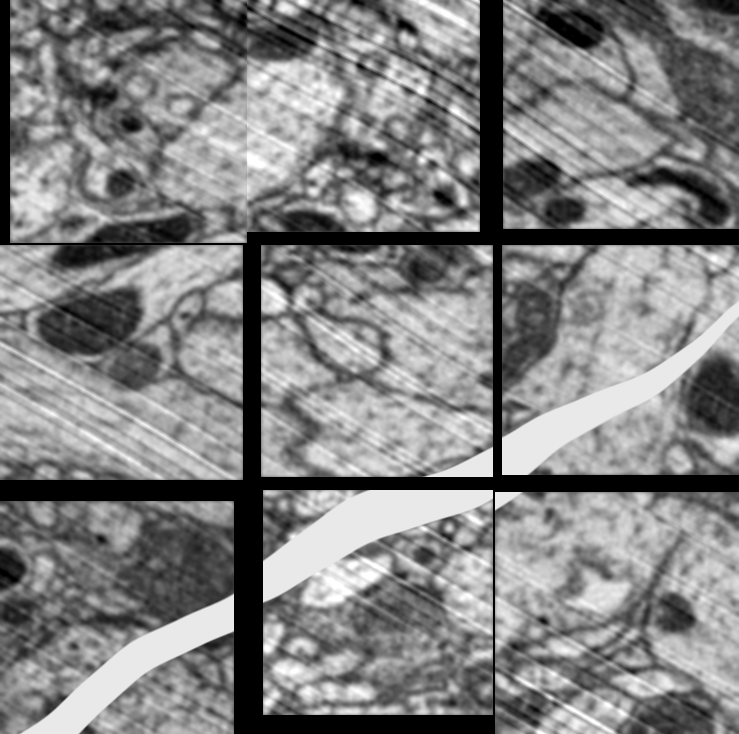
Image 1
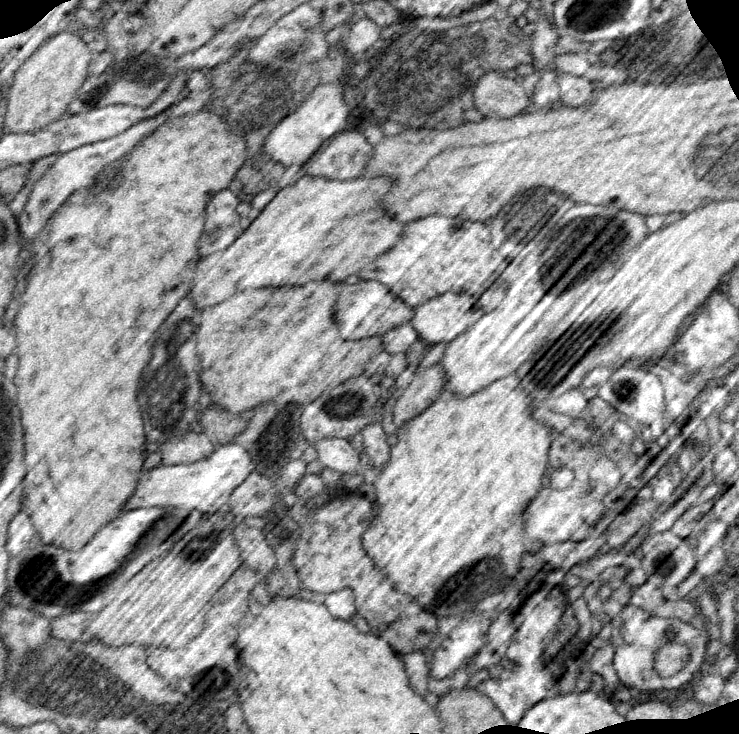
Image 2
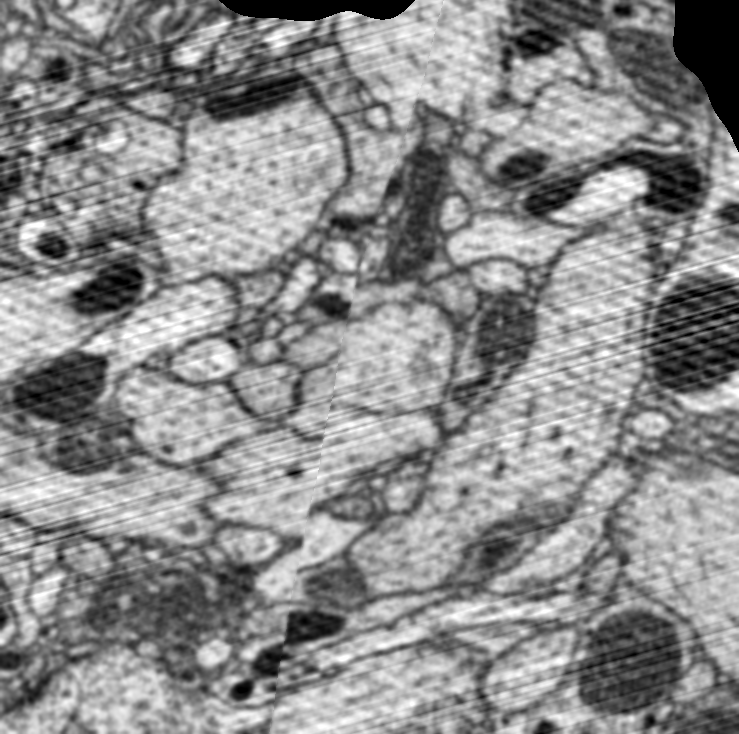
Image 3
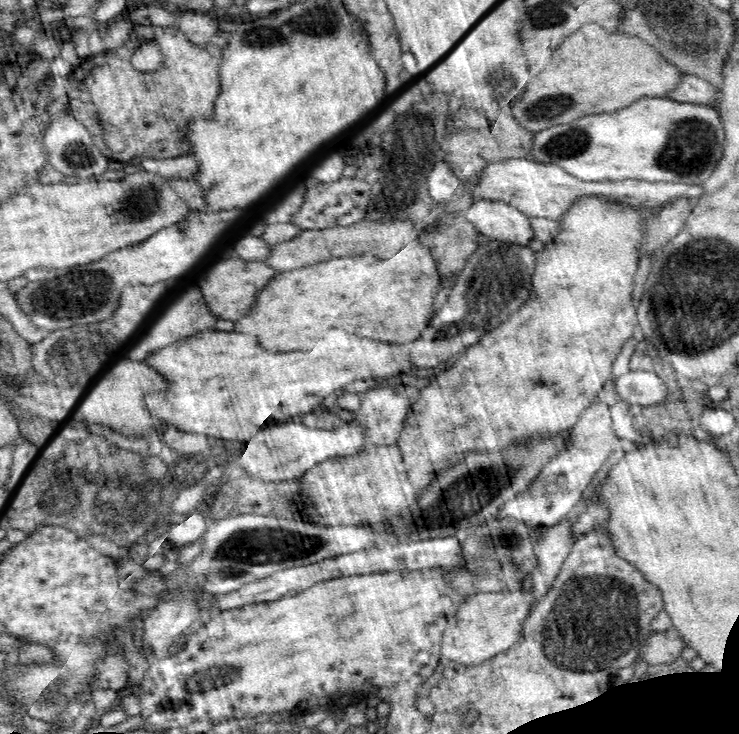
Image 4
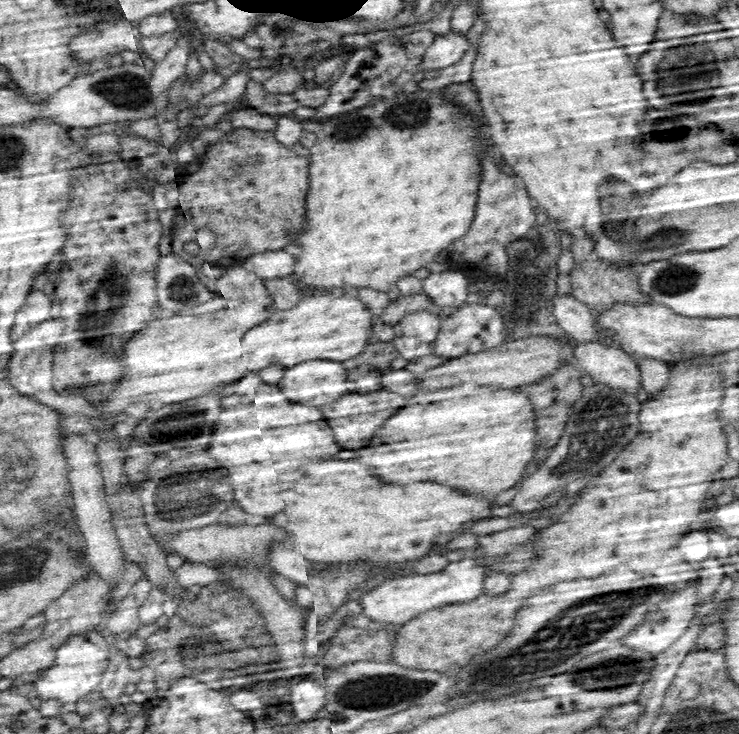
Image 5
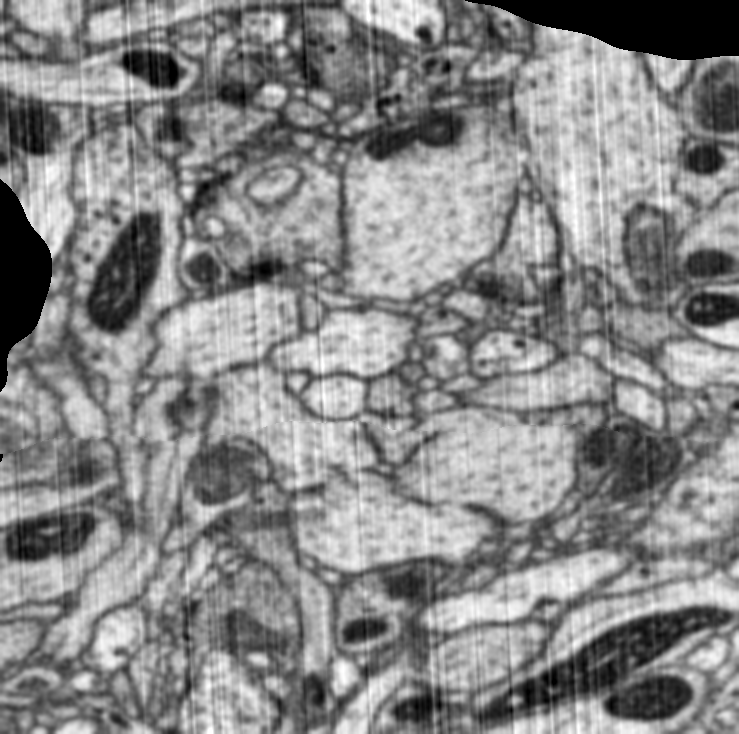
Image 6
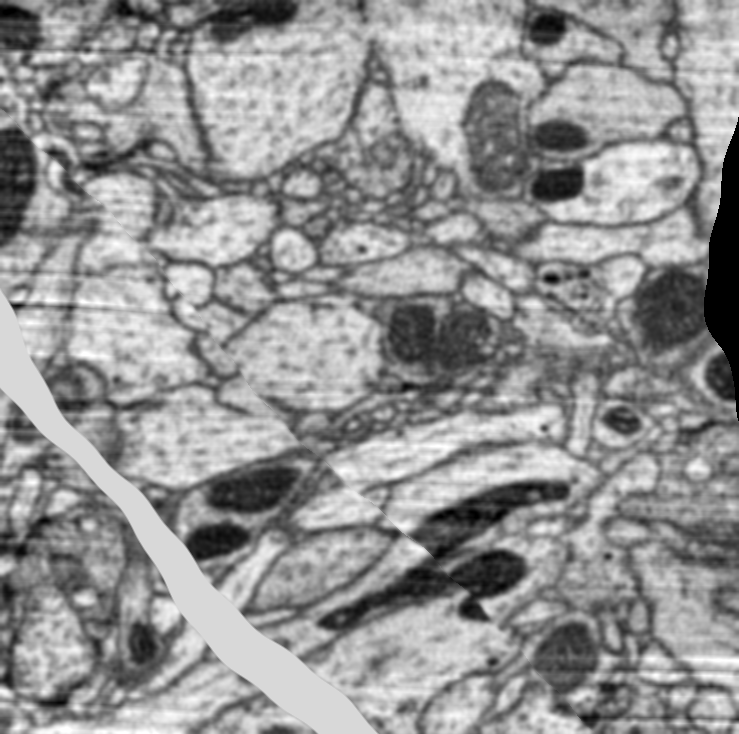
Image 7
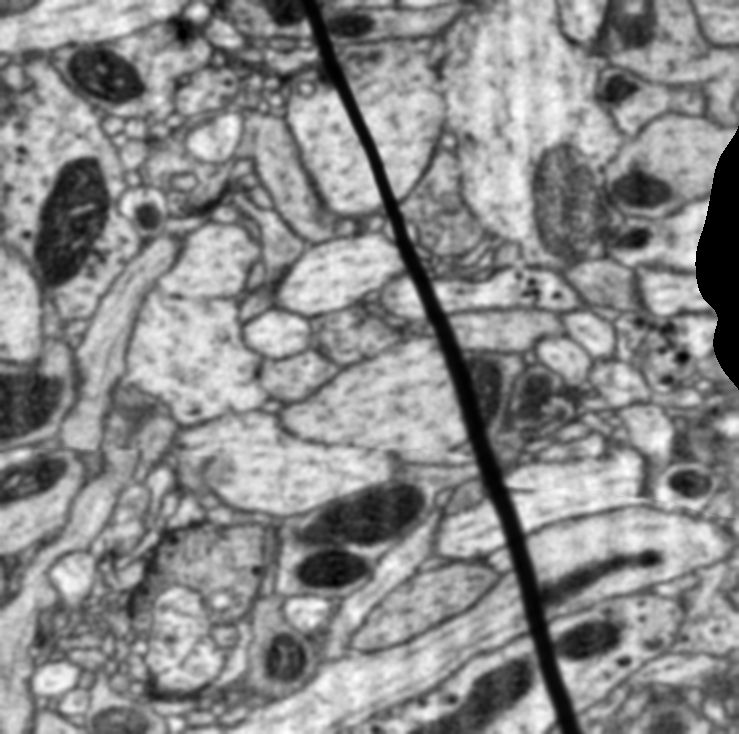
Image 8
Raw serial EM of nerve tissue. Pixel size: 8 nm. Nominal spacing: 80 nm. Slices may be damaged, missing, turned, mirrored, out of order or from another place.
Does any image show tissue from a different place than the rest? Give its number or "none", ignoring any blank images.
none

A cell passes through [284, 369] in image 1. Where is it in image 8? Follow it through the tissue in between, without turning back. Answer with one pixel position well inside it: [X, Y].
[191, 354]

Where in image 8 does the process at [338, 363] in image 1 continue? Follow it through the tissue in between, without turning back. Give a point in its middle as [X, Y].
[290, 380]

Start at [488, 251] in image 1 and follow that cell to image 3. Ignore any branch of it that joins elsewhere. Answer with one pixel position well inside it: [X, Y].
[530, 241]

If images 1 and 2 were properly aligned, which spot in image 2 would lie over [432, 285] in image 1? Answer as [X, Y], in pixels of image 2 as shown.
[275, 401]

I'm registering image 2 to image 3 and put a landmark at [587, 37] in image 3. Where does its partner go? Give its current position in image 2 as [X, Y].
[156, 699]

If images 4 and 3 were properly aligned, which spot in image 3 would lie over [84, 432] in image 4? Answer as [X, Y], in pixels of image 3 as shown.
[121, 540]

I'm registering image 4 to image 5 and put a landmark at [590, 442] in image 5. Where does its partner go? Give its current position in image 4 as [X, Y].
[488, 303]

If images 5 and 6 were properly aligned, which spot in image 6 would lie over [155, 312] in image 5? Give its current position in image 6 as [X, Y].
[169, 289]

